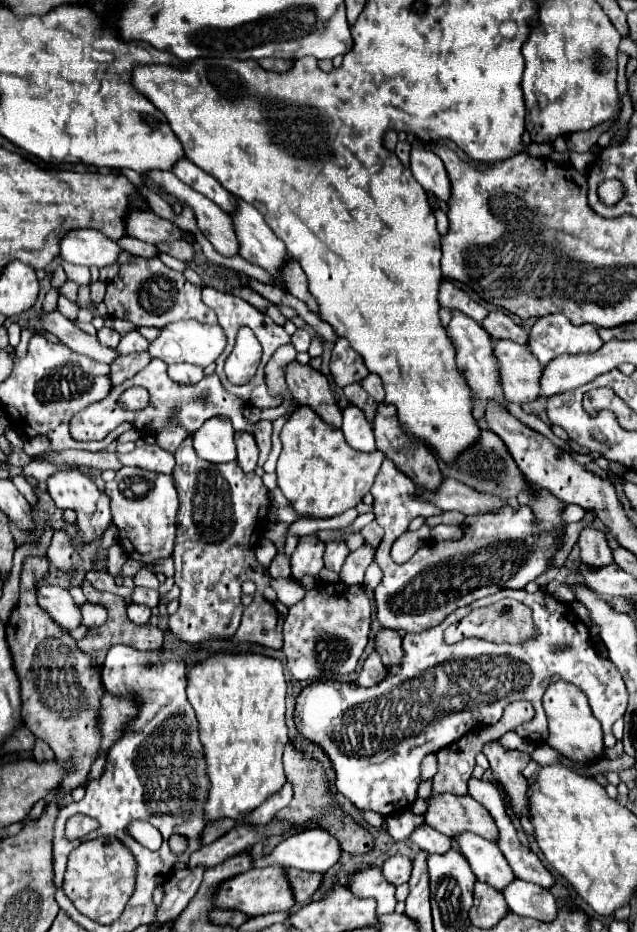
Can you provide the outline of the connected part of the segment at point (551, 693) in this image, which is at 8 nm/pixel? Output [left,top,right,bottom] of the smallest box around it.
[542,681,604,765]

